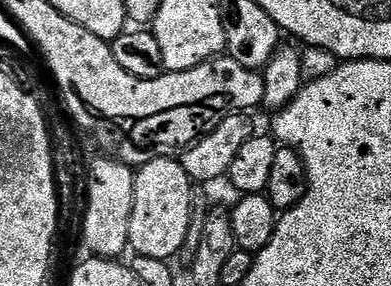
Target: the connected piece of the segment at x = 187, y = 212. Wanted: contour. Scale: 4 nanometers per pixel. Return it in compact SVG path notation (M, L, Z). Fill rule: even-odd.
M154 157L146 162L141 170L139 168L136 170L133 178L133 210L129 243L132 252L138 257L169 261L180 254L183 239L187 239L187 227L191 223L192 189L195 182L189 178L187 171L183 171L180 160L172 157Z

